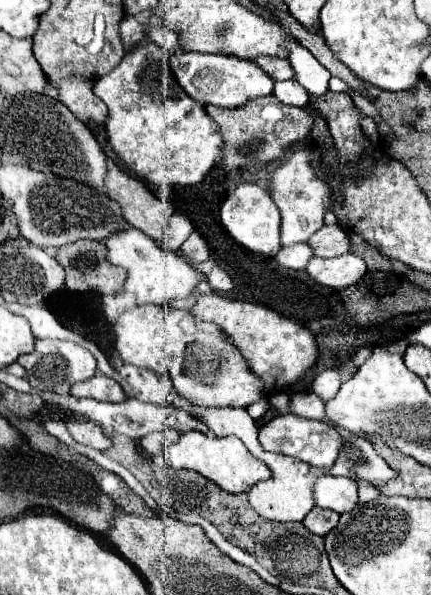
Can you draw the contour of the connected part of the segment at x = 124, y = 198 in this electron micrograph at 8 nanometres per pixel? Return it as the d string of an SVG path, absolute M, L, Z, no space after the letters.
M108 161L108 175L106 175L106 189L108 189L108 195L120 205L122 209L122 215L124 219L132 225L132 227L138 227L140 231L144 231L146 235L150 235L154 241L158 241L162 247L166 245L168 241L168 233L166 233L166 225L168 225L168 219L174 215L174 207L162 199L158 199L156 195L152 195L138 179L132 179L130 175L122 173L112 161Z

